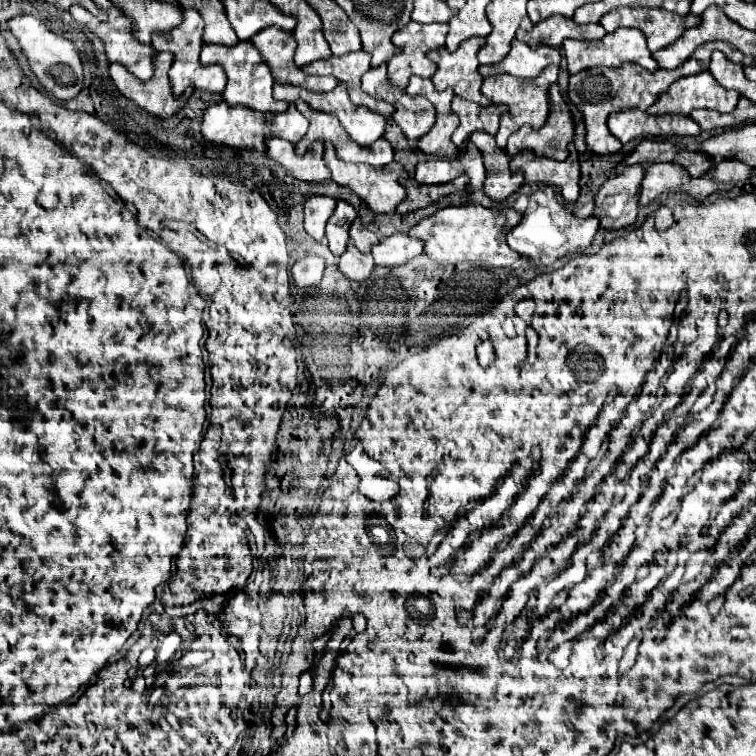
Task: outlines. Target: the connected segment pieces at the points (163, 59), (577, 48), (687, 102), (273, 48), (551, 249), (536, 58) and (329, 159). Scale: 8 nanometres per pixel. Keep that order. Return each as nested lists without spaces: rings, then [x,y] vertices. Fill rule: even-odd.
[[[166,51],[156,57],[156,71],[150,81],[136,79],[120,63],[110,65],[110,77],[114,85],[120,87],[120,93],[132,99],[138,107],[146,109],[156,117],[172,117],[182,107],[182,99],[174,97],[172,93],[172,85],[168,79],[170,65],[172,65],[172,53]]]
[[[620,29],[614,33],[604,35],[602,41],[576,41],[576,39],[564,39],[564,51],[566,51],[566,61],[568,61],[568,71],[570,75],[582,71],[582,69],[590,69],[596,65],[604,65],[604,67],[620,67],[622,63],[636,63],[648,71],[656,71],[656,61],[652,59],[652,53],[646,47],[646,39],[642,35],[642,31],[636,29]]]
[[[702,71],[696,75],[688,75],[676,79],[680,83],[672,83],[668,91],[664,91],[656,103],[648,109],[650,115],[658,113],[684,113],[688,115],[694,109],[714,109],[720,113],[734,111],[738,103],[738,93],[728,91],[712,79],[710,71]]]
[[[266,27],[258,35],[254,35],[250,41],[260,51],[264,61],[270,65],[278,83],[300,85],[312,91],[332,91],[338,85],[338,79],[332,75],[310,77],[296,67],[294,63],[296,39],[292,39],[292,33],[282,31],[280,27]]]
[[[544,187],[530,195],[530,205],[522,221],[506,235],[508,245],[530,261],[540,261],[540,265],[552,265],[560,261],[566,253],[582,247],[590,247],[600,229],[600,219],[586,217],[578,219],[566,205],[558,201],[556,187]]]
[[[514,39],[510,53],[496,65],[500,73],[510,73],[522,79],[534,79],[546,65],[560,63],[560,51],[556,47],[528,47]]]
[[[326,143],[324,159],[326,159],[326,163],[332,171],[332,181],[336,181],[338,185],[350,187],[354,193],[358,193],[374,213],[394,213],[398,201],[402,203],[404,197],[406,197],[404,187],[400,185],[400,177],[404,175],[404,169],[396,161],[390,163],[388,167],[378,167],[378,169],[372,167],[372,165],[362,165],[362,163],[358,163],[358,165],[356,163],[344,163],[342,159],[336,157],[336,151],[334,151],[332,143]],[[336,169],[338,169],[338,177],[336,177]]]

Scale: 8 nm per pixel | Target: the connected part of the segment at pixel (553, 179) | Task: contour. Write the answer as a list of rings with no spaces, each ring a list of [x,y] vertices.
[[[572,151],[572,155],[566,161],[552,161],[532,153],[518,153],[510,165],[512,171],[520,169],[526,175],[526,183],[556,185],[566,201],[574,203],[578,199],[580,161],[576,151]]]

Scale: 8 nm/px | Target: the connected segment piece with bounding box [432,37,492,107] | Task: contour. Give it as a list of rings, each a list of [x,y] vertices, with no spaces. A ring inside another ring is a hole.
[[[472,37],[460,43],[460,47],[452,53],[442,49],[442,57],[438,59],[438,71],[432,77],[432,83],[438,91],[452,87],[454,93],[462,99],[474,101],[478,105],[490,105],[492,101],[480,93],[484,77],[478,73],[478,49],[486,43],[484,37]]]

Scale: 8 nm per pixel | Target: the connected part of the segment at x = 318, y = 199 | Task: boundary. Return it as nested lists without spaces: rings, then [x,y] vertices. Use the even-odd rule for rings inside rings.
[[[312,195],[304,203],[304,229],[316,241],[324,239],[324,227],[334,211],[336,203],[332,197],[326,195]]]

